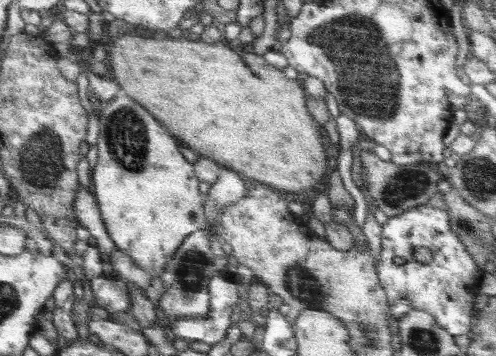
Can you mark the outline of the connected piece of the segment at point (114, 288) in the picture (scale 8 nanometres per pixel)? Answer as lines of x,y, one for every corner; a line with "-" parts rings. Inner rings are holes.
107,276
92,278
91,290
96,304
107,312
128,312
132,306
128,285
123,279
109,279

